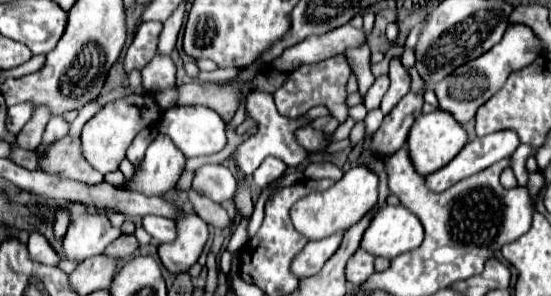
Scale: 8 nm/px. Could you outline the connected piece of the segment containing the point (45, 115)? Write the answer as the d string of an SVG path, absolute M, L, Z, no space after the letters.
M37 109L35 115L29 119L29 123L26 123L21 133L17 135L17 143L21 145L21 149L29 149L29 151L37 149L42 141L47 121L49 121L49 111Z

